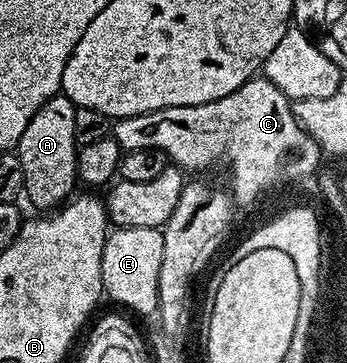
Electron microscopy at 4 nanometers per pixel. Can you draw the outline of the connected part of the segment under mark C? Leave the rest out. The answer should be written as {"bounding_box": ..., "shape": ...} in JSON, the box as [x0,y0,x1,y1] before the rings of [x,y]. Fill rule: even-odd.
{"bounding_box":[110,78,321,204],"shape":[[[253,78],[238,86],[234,94],[226,94],[226,98],[218,98],[214,102],[198,106],[170,106],[141,116],[117,119],[111,125],[110,132],[124,152],[143,148],[158,150],[163,152],[175,167],[188,174],[204,172],[207,168],[225,164],[229,174],[232,175],[232,192],[236,195],[237,202],[252,204],[263,192],[268,192],[271,188],[286,183],[287,180],[300,180],[321,167],[321,146],[296,120],[292,103],[286,94],[282,94],[282,90],[278,90],[278,86],[274,86],[274,82]]]}

